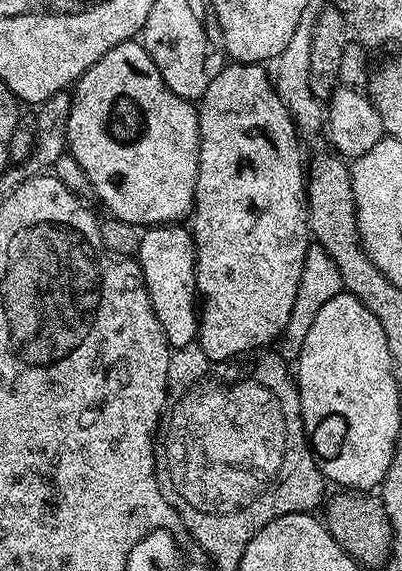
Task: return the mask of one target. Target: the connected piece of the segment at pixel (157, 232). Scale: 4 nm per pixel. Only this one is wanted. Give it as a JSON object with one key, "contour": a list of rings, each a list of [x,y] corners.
{"contour":[[[179,223],[150,226],[139,238],[137,260],[149,291],[149,303],[153,303],[157,323],[161,323],[168,345],[176,350],[196,344],[199,309],[195,287],[195,241],[191,238],[190,228]]]}

